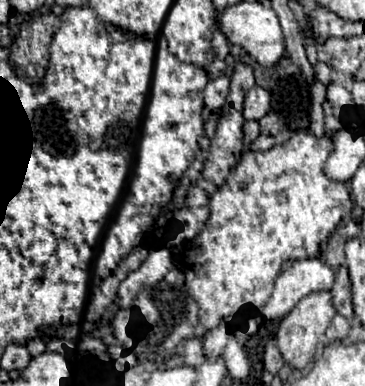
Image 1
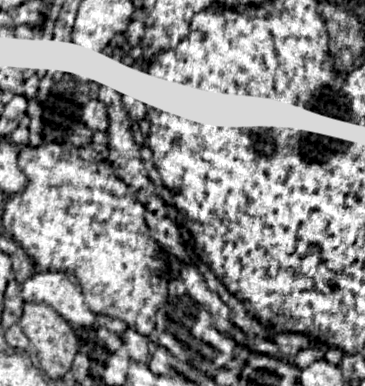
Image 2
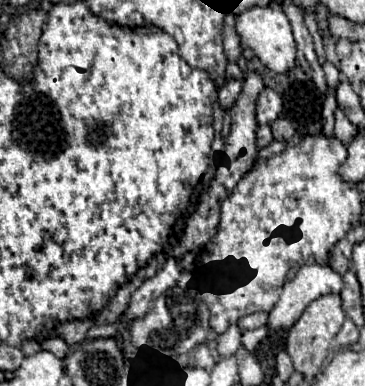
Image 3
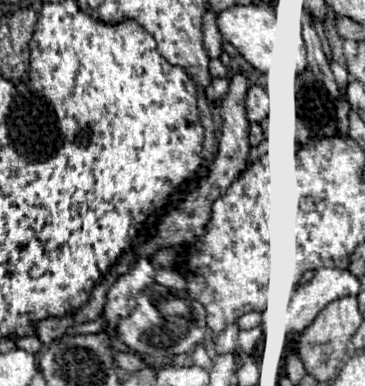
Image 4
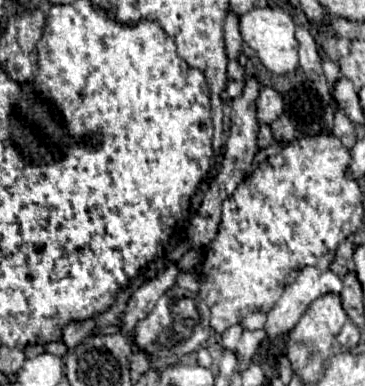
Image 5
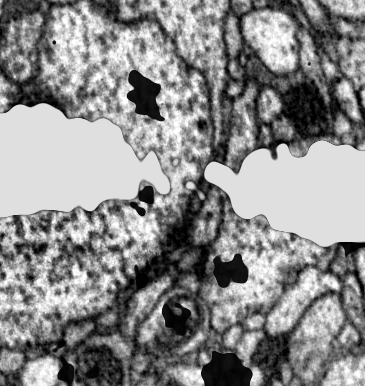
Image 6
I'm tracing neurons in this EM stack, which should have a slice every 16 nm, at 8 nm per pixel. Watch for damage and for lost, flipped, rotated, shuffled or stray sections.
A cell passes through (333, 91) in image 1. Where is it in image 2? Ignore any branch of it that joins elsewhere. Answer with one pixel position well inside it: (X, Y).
(15, 110)

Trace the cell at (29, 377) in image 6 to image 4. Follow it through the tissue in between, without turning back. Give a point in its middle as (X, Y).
(12, 373)

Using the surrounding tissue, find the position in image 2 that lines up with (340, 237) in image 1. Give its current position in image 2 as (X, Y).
(15, 252)

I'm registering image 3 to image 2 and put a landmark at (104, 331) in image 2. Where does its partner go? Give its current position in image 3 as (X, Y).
(260, 329)

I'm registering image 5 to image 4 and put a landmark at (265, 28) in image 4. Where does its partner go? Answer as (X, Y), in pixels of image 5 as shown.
(279, 30)

